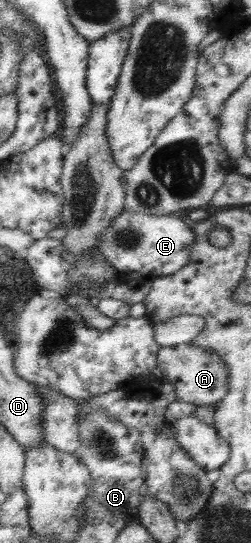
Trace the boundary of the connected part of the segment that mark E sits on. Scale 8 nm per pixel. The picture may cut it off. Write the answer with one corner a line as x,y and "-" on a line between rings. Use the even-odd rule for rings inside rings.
123,210
116,215
111,225
99,236
99,251
119,273
140,272
144,279
158,284
163,276
168,276
189,261
195,232
192,226
172,214
146,214

